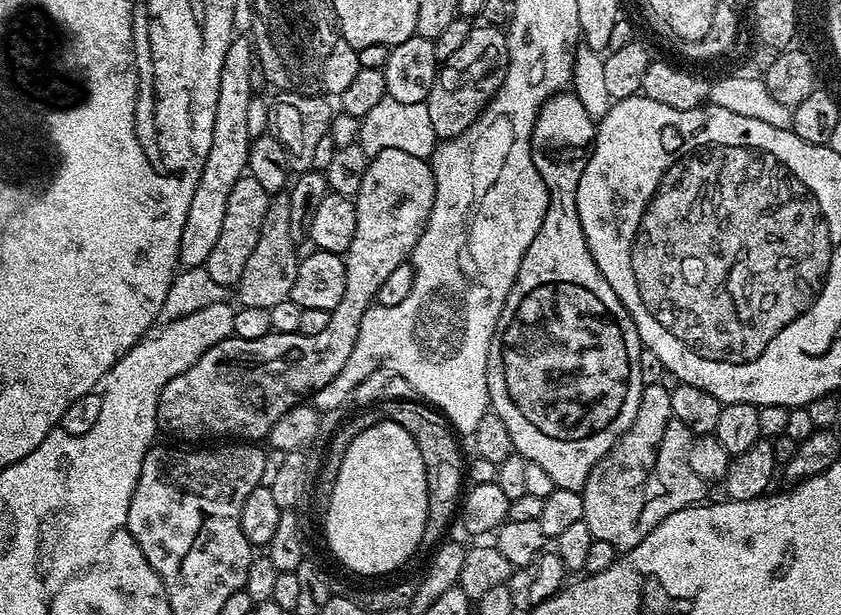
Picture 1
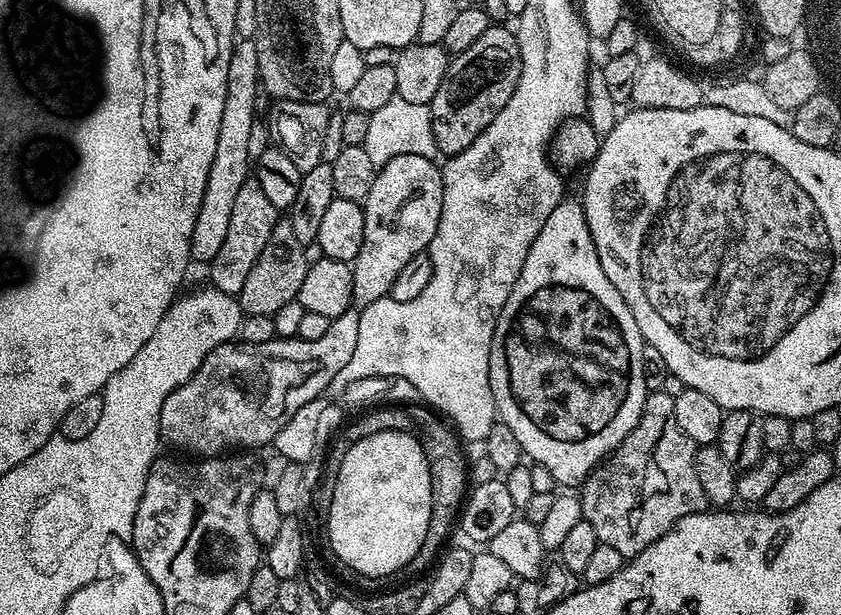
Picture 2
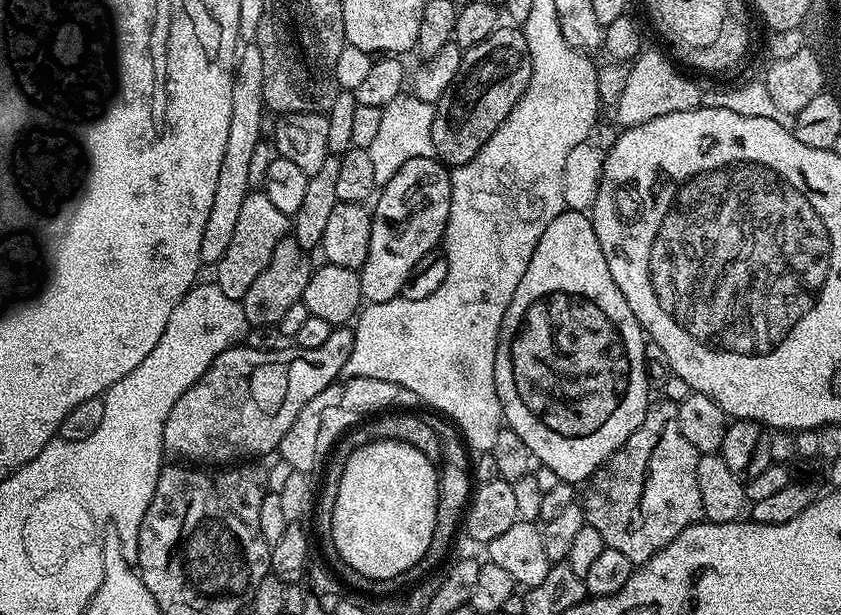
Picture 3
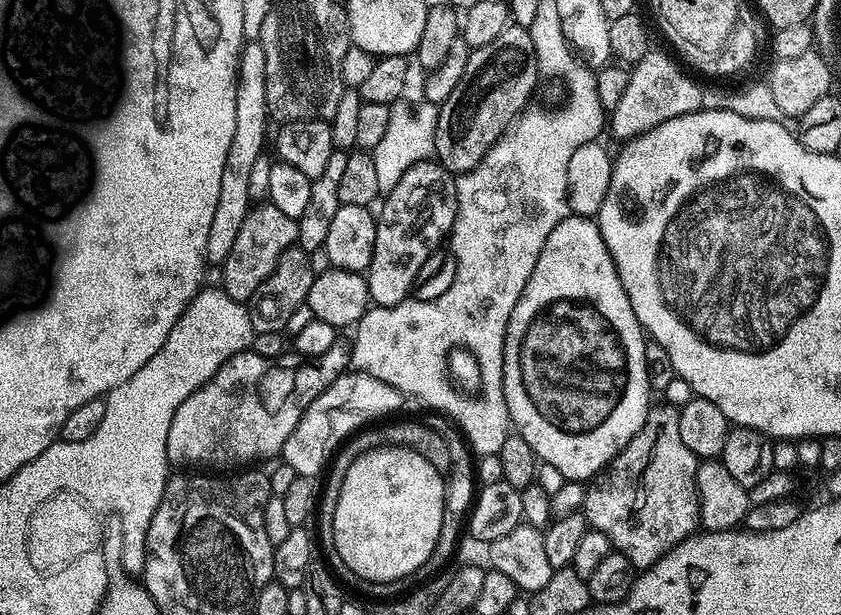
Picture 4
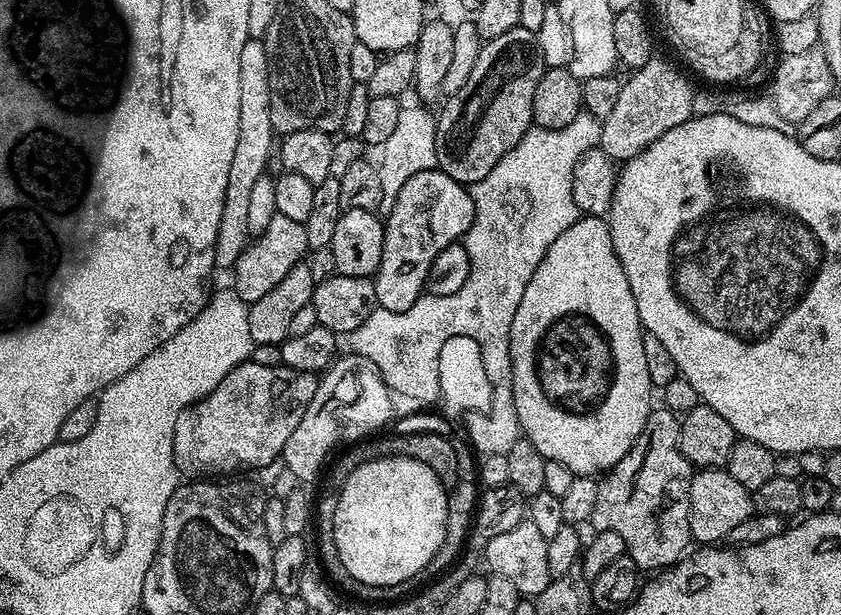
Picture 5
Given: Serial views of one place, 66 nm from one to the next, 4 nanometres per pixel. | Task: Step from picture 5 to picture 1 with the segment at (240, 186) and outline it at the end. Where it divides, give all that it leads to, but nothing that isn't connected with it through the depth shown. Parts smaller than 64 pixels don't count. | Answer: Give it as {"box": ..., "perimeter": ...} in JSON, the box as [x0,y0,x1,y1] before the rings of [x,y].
{"box":[178,34,254,268],"perimeter":[[[244,34],[233,35],[226,50],[226,58],[222,58],[222,74],[218,78],[218,102],[214,106],[214,138],[210,138],[210,154],[206,154],[206,166],[202,166],[202,178],[198,178],[198,187],[194,189],[194,198],[186,214],[186,226],[182,226],[182,242],[178,242],[180,264],[184,268],[203,268],[206,258],[210,258],[210,250],[214,250],[218,233],[222,230],[222,217],[226,214],[226,201],[230,190],[234,188],[234,182],[238,182],[238,178],[245,175],[250,143],[246,130],[246,113],[254,95],[252,72],[254,76],[253,41]]]}

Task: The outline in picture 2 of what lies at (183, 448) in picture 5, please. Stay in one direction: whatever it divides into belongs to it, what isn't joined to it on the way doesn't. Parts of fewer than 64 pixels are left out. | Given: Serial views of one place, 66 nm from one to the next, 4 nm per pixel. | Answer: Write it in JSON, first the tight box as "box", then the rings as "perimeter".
{"box":[160,310,359,458],"perimeter":[[[349,310],[338,318],[330,320],[330,330],[322,334],[314,342],[306,342],[299,338],[277,338],[261,344],[245,344],[229,342],[218,346],[198,366],[198,370],[185,384],[178,386],[162,402],[160,415],[160,435],[165,445],[184,447],[188,454],[200,458],[218,456],[229,450],[256,450],[271,445],[272,439],[290,422],[297,410],[302,410],[306,402],[320,400],[331,389],[334,378],[346,362],[350,362],[354,354],[354,346],[358,346],[359,311]]]}

